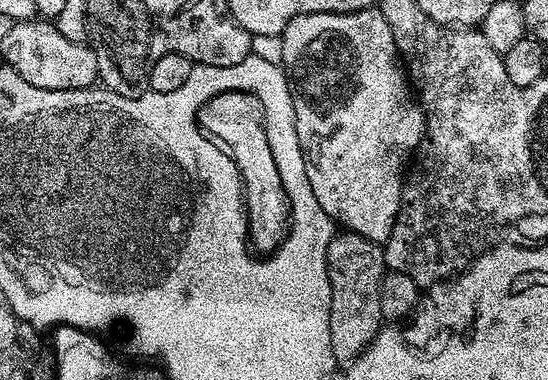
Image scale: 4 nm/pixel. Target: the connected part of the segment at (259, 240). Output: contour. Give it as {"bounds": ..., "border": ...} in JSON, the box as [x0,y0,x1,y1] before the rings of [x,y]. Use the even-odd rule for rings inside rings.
{"bounds":[197,92,291,254],"border":[[[252,92],[215,94],[197,112],[197,127],[220,146],[235,162],[245,197],[245,220],[249,223],[248,243],[257,254],[272,254],[281,247],[291,227],[289,195],[275,166],[275,154],[267,142],[262,97]]]}

